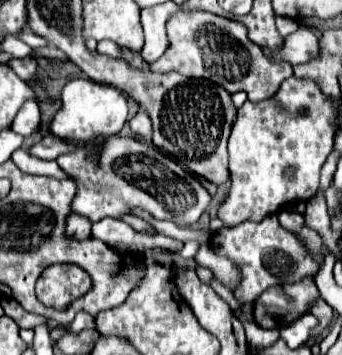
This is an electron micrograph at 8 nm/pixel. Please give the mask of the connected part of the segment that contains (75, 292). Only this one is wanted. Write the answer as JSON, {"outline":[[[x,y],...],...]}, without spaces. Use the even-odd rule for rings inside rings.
{"outline":[[[58,263],[40,275],[36,295],[44,305],[64,309],[68,303],[82,297],[90,285],[92,281],[84,269],[72,263]]]}

